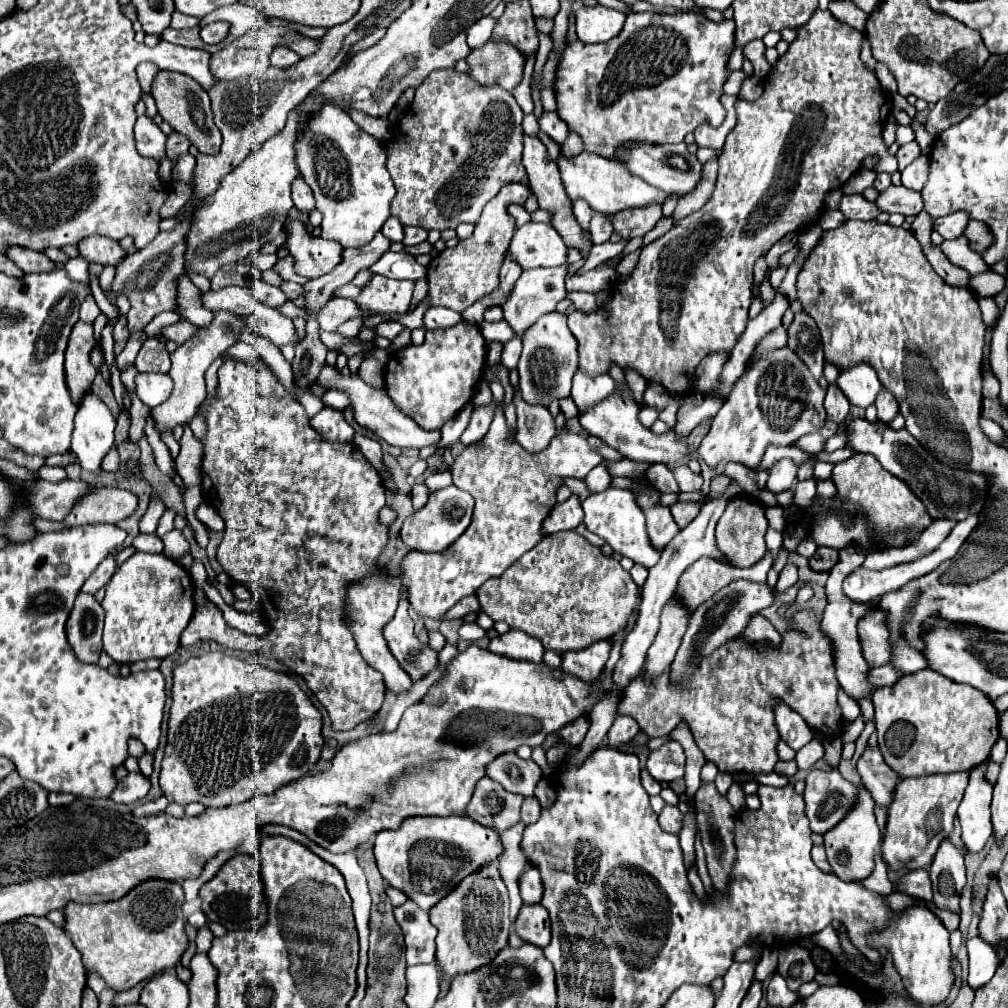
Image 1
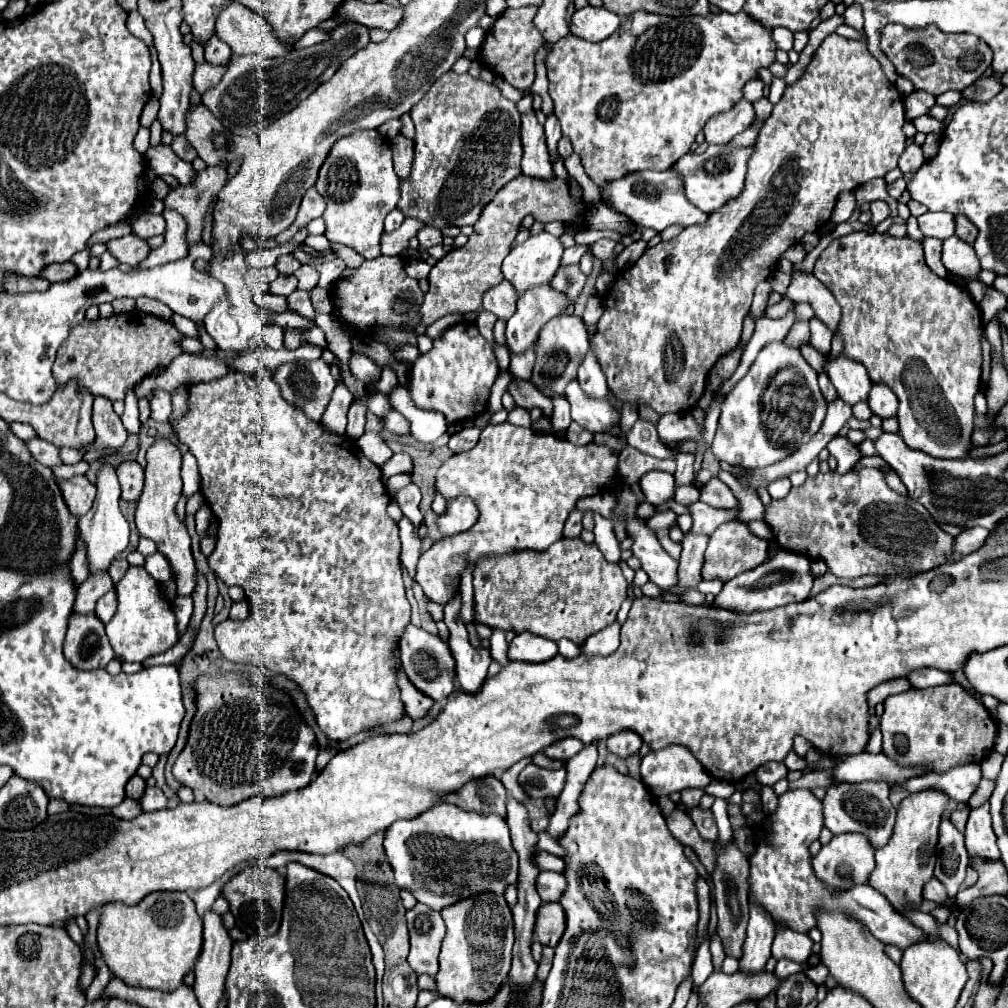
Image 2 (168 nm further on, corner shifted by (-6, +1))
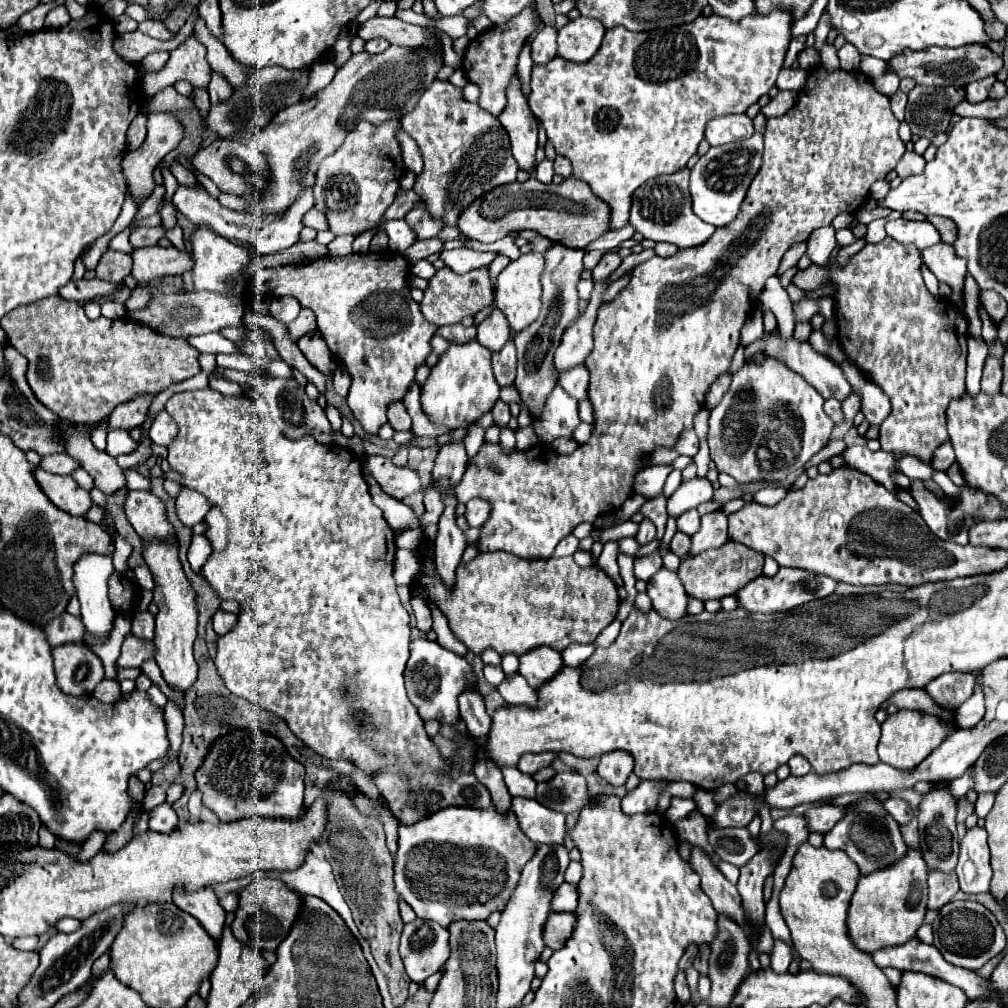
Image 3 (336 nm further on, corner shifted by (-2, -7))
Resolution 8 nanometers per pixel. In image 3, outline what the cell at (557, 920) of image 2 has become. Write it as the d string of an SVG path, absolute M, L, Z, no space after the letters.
M550 914L544 926L544 942L552 950L560 950L566 940L574 934L576 928L576 914Z

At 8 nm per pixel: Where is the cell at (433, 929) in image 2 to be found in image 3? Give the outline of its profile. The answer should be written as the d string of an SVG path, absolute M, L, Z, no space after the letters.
M416 918L404 924L400 938L400 956L412 982L424 982L438 972L450 956L448 930L430 920Z

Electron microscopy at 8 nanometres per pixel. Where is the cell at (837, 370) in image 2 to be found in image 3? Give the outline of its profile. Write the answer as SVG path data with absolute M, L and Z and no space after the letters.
M764 332L762 340L764 340L764 346L762 346L760 352L762 352L766 358L772 358L772 360L776 360L776 362L788 366L792 372L800 374L800 376L802 376L808 384L812 384L824 398L836 398L836 400L842 402L842 400L852 392L852 386L848 384L848 380L846 380L842 368L840 368L838 364L832 364L832 360L828 360L826 356L814 352L808 342L798 342L798 340L794 340L794 338L782 342L782 338L780 338L778 332L772 332L772 334L766 334L766 332Z

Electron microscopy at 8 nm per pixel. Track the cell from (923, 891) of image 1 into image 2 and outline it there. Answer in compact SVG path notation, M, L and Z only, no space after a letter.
M932 878L930 882L924 884L924 898L926 898L926 900L932 900L932 902L936 902L936 904L944 904L944 902L948 900L948 894L946 894L944 886L940 884L940 880Z

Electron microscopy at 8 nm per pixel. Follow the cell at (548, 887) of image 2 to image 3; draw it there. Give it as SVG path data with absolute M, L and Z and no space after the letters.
M564 882L552 898L552 908L554 908L554 912L574 912L576 906L578 906L576 886Z

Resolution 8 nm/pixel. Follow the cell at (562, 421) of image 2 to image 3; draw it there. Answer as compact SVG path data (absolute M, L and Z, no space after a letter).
M554 244L544 252L546 268L542 274L542 312L538 320L528 326L528 330L522 330L516 334L516 380L514 386L522 398L522 402L532 410L540 412L548 394L556 386L558 370L554 368L554 352L560 344L560 338L564 330L578 318L578 294L576 284L580 280L582 272L582 256L584 250L574 250L562 244Z

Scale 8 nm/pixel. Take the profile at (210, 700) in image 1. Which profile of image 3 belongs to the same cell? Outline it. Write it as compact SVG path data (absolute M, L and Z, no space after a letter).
M244 730L232 732L212 744L208 758L196 772L196 782L204 794L204 804L222 822L242 818L296 820L302 814L304 774L304 766L288 756L278 738Z

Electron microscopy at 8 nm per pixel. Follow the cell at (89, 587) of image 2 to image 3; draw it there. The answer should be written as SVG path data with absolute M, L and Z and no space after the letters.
M62 614L58 618L54 618L48 626L46 626L46 638L48 638L48 644L52 648L56 646L64 646L64 644L72 644L72 642L80 642L86 634L84 630L84 624L80 618L72 616L72 614Z

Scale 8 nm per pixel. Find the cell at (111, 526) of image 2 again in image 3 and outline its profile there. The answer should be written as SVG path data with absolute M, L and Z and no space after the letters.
M84 554L76 562L76 570L74 570L74 586L78 590L78 600L82 606L82 622L86 626L86 632L102 642L108 642L116 618L116 612L112 610L108 600L108 584L106 584L112 572L114 572L112 556L102 556L102 554Z

